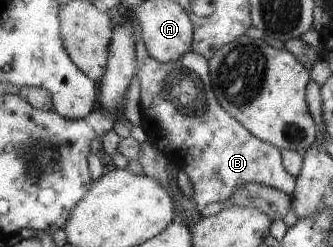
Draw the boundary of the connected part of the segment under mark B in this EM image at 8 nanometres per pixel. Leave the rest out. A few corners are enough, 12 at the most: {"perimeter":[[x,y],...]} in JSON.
{"perimeter":[[138,42],[142,127],[200,206],[260,183],[283,150],[220,104],[209,60]]}

